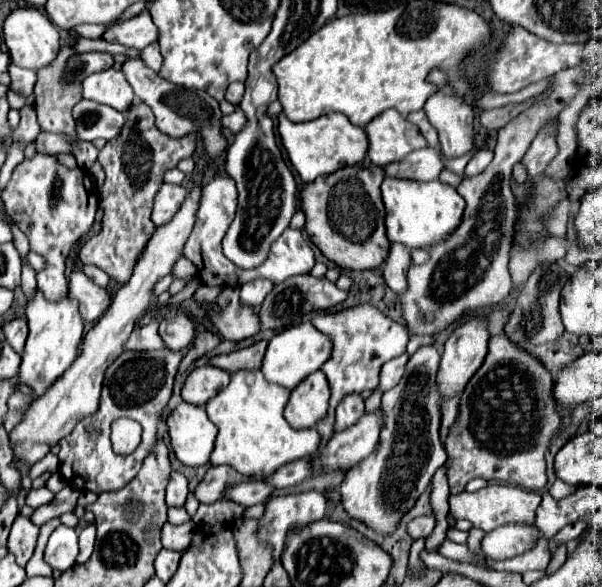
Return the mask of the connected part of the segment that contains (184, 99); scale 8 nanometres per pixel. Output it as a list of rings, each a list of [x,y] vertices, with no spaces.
[[[127,57],[121,71],[125,73],[129,85],[135,91],[135,97],[143,103],[147,103],[153,111],[153,115],[157,117],[157,127],[161,131],[165,131],[171,137],[183,137],[191,131],[197,131],[197,135],[203,139],[205,143],[205,153],[215,159],[217,155],[221,155],[227,147],[225,135],[221,131],[221,109],[219,103],[215,99],[209,99],[209,95],[205,95],[203,91],[197,89],[187,89],[187,87],[177,87],[165,79],[161,79],[153,69],[149,69],[141,59],[137,57]]]

